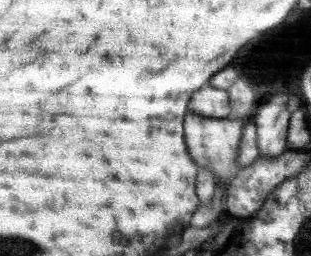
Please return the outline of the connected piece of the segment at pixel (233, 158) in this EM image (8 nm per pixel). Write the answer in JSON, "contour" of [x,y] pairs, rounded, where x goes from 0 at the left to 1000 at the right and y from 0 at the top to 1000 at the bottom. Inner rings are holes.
{"contour":[[[605,438],[605,586],[617,594],[617,617],[643,656],[672,660],[691,688],[691,703],[743,703],[775,652],[768,641],[768,586],[778,563],[785,477],[772,469],[688,469],[659,453],[630,453]]]}

